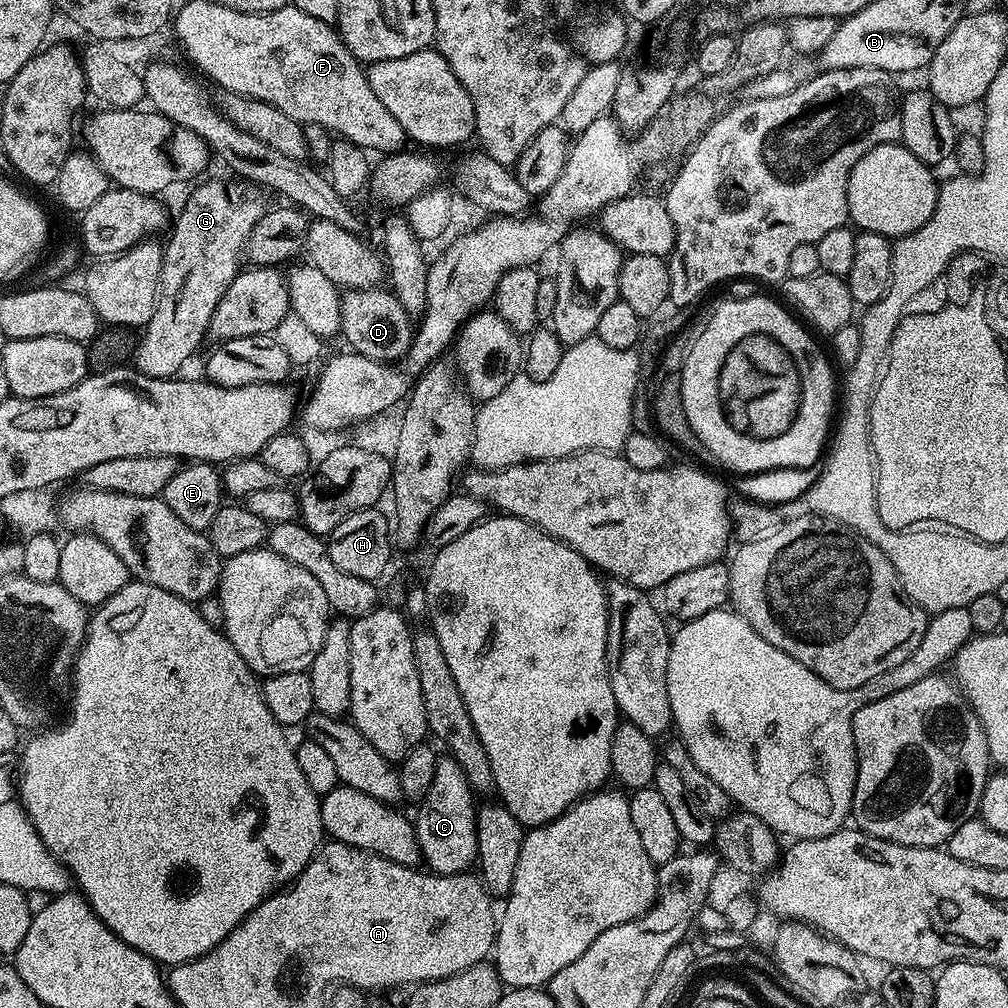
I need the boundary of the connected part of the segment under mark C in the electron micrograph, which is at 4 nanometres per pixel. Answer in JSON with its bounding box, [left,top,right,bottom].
[414,758,477,876]

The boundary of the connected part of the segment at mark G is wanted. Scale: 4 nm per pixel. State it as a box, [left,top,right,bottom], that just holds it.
[134,179,266,380]

